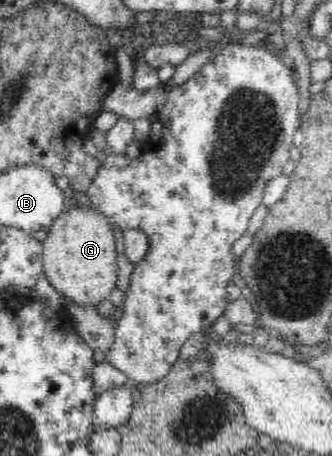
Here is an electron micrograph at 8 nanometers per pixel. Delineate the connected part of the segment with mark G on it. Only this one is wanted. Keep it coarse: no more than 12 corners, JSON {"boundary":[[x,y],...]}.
{"boundary":[[70,208],[43,242],[43,274],[80,306],[116,288],[109,218]]}

